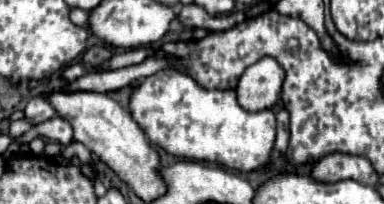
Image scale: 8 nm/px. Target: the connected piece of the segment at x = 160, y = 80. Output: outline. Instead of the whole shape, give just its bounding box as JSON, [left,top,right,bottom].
[128,69,276,171]

